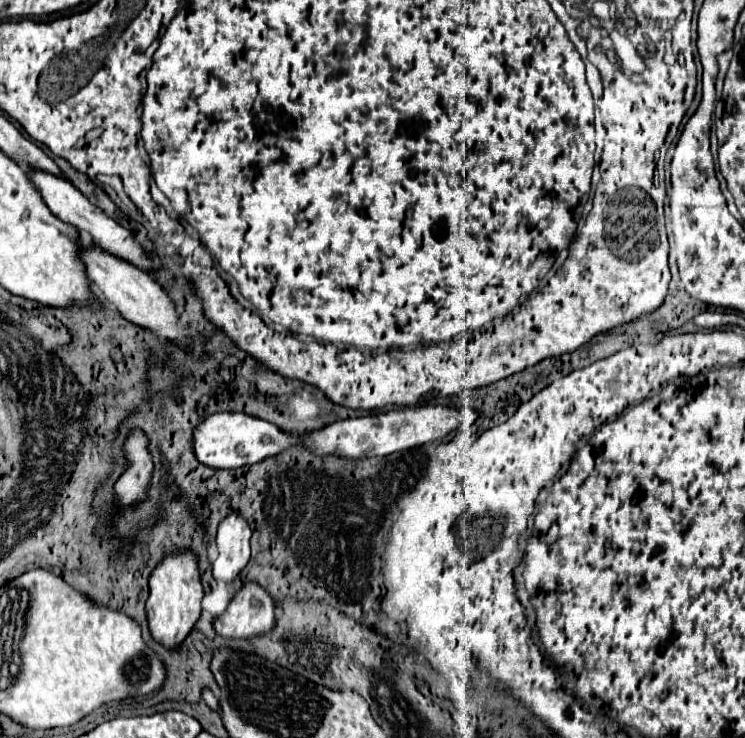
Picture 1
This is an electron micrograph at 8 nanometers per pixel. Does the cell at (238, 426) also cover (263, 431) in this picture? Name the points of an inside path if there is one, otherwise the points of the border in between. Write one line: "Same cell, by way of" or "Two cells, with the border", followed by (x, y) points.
Same cell, by way of (251, 429)

